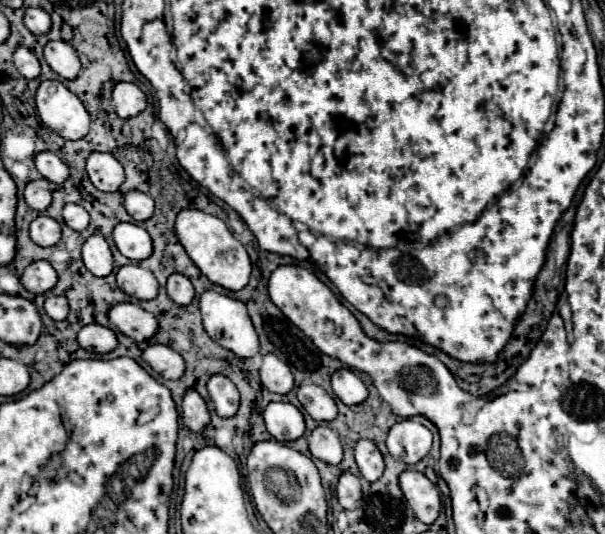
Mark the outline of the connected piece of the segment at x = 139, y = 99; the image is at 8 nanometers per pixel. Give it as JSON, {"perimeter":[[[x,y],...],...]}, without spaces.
{"perimeter":[[[118,83],[112,91],[112,101],[118,117],[130,119],[146,109],[146,95],[134,83]]]}

